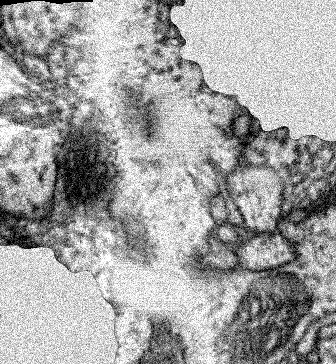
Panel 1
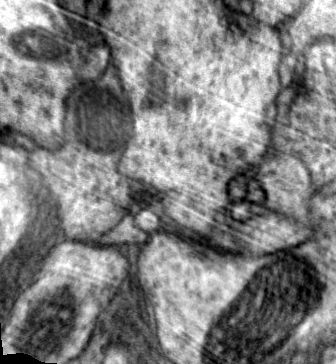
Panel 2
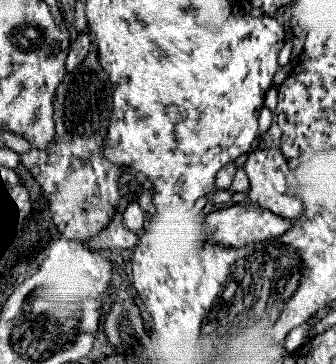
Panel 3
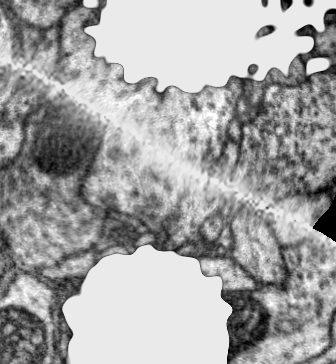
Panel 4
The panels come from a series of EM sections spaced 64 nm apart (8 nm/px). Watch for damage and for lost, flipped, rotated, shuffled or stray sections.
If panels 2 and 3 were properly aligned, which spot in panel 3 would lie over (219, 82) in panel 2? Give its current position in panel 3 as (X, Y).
(222, 66)

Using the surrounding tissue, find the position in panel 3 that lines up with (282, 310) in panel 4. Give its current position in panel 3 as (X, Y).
(312, 250)

